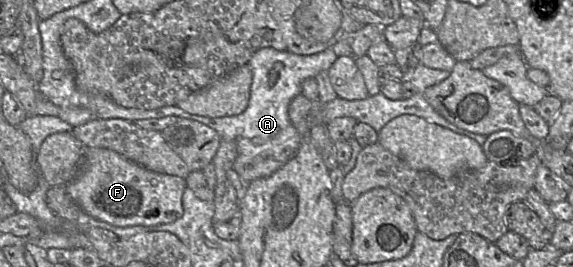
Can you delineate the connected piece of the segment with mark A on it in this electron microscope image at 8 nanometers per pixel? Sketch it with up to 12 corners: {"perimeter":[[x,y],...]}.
{"perimeter":[[262,48],[247,63],[246,110],[200,116],[236,143],[245,186],[272,175],[304,137],[289,104],[328,71],[332,48],[297,55]]}

